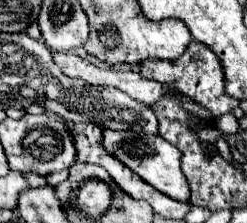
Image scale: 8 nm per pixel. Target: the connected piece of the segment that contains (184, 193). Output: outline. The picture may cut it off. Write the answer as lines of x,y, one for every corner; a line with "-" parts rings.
105,130
103,132
103,148
107,148
111,154
115,154
125,166
129,166
135,174
139,174
147,184
157,188
159,192
171,196
179,202
189,202
191,190
187,176
181,170
181,152
177,146
169,144
161,136
151,134
139,134
133,130

